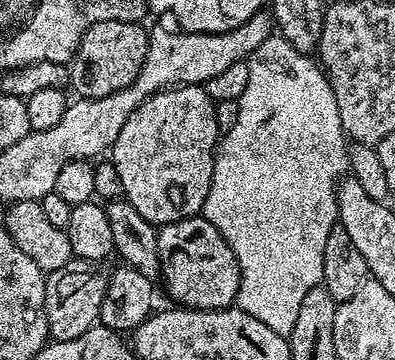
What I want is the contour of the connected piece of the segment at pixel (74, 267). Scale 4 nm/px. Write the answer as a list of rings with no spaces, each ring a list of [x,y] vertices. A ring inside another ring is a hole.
[[[71,258],[60,270],[46,276],[46,321],[50,331],[49,339],[67,340],[80,338],[84,330],[95,327],[102,314],[102,303],[108,283],[108,272],[101,263],[92,260]]]

